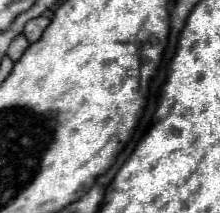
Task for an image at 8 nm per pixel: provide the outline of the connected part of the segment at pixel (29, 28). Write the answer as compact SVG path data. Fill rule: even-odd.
M39 16L39 18L33 18L33 20L29 20L27 22L27 26L25 26L25 36L27 36L27 40L29 42L37 42L39 38L41 38L41 34L43 34L43 30L49 26L49 18L47 16Z

